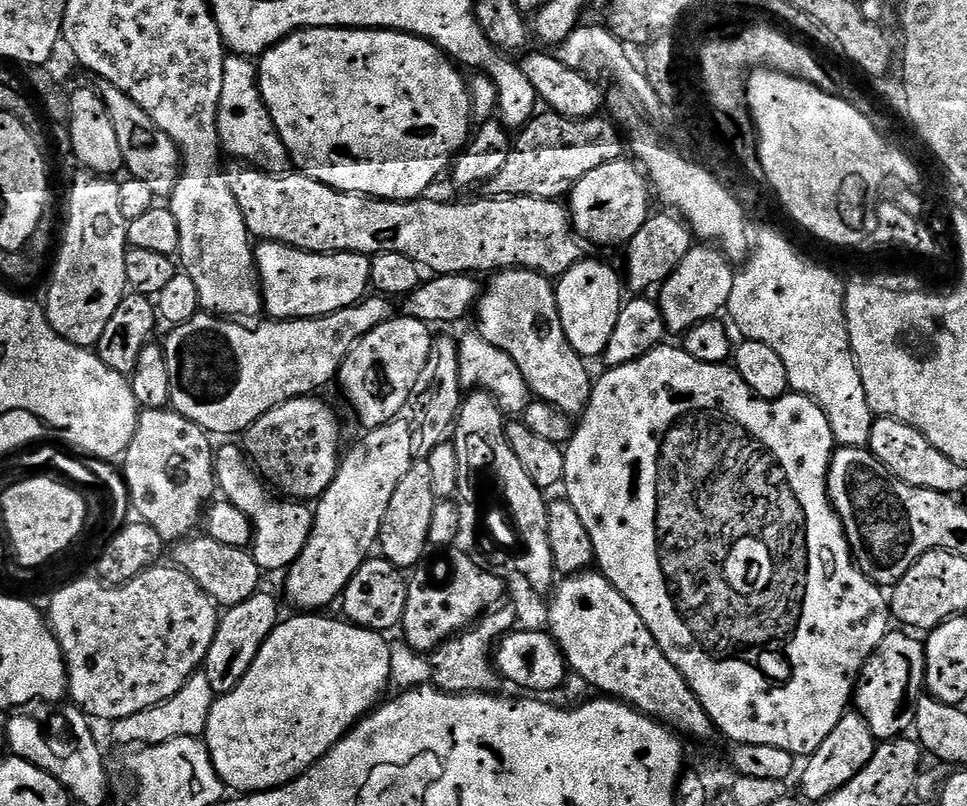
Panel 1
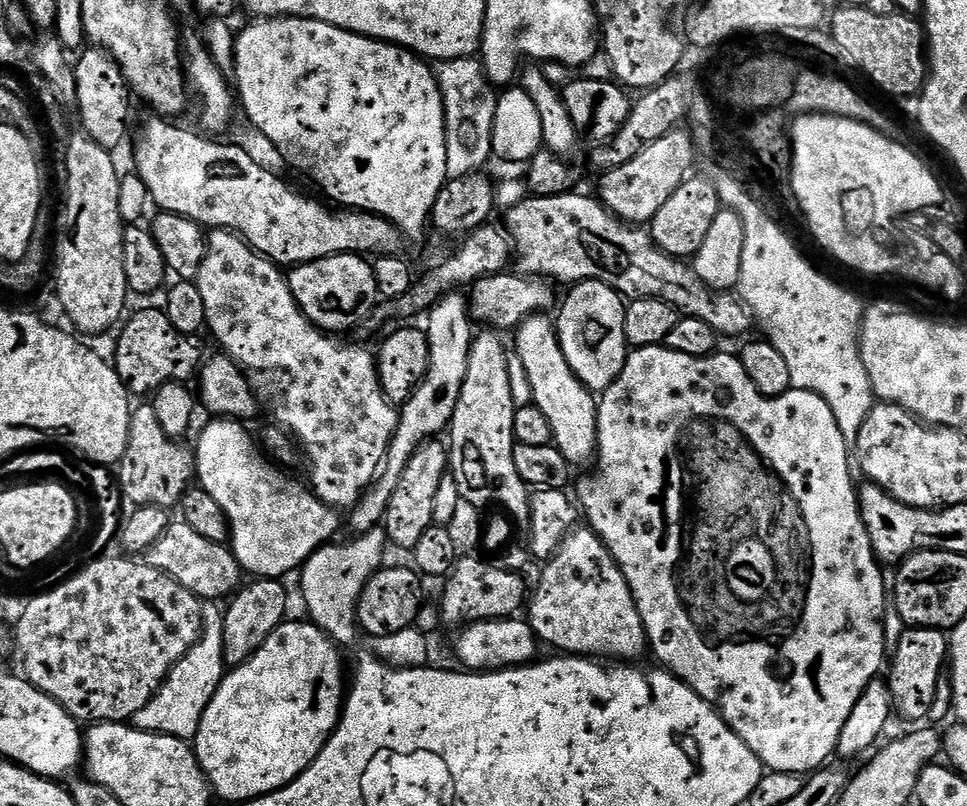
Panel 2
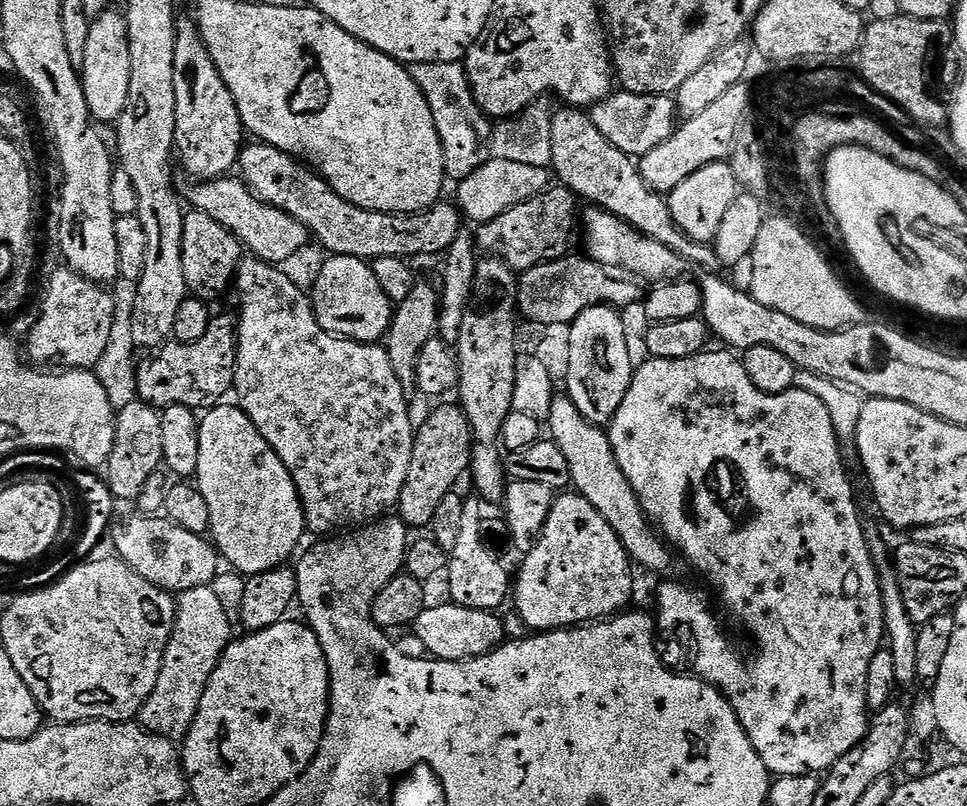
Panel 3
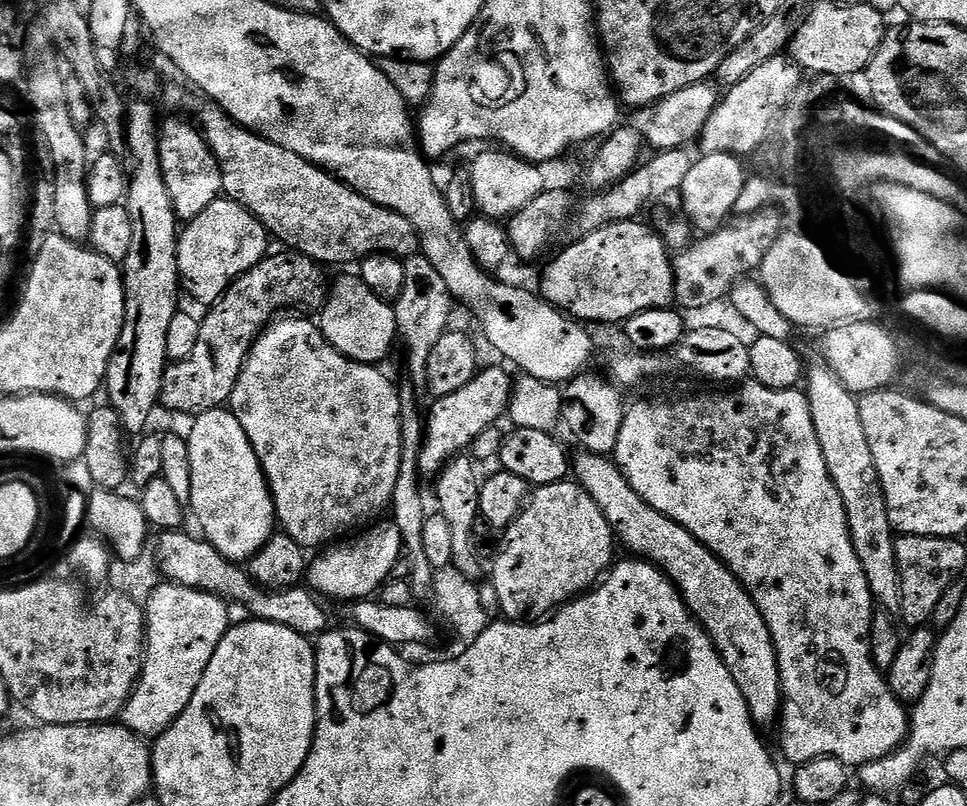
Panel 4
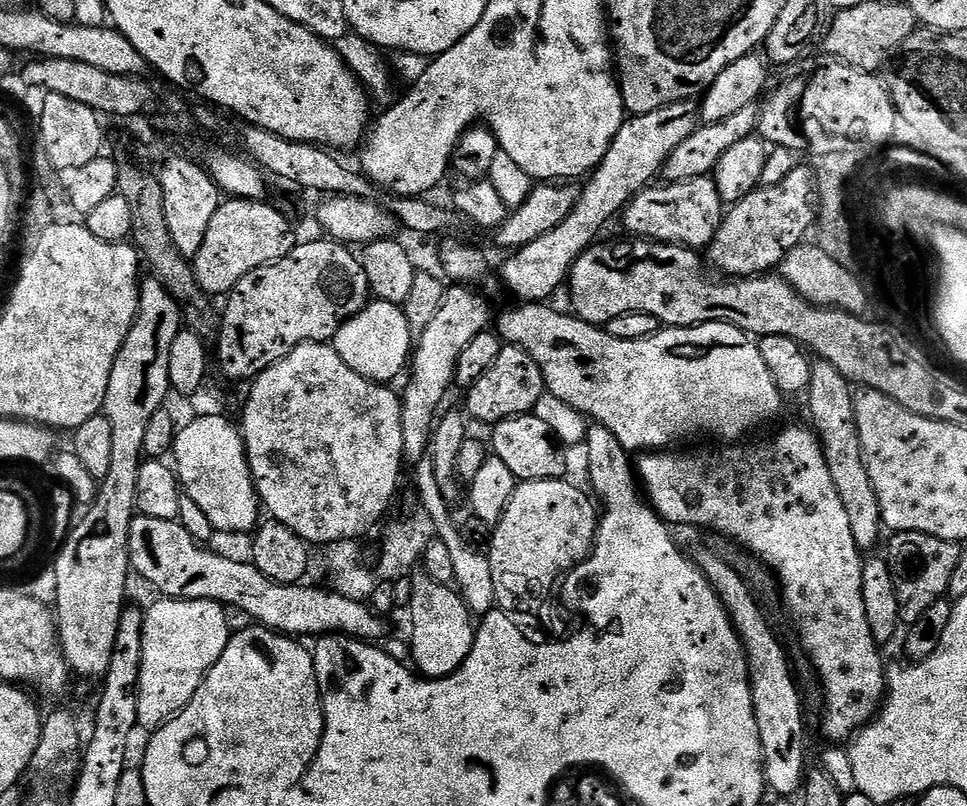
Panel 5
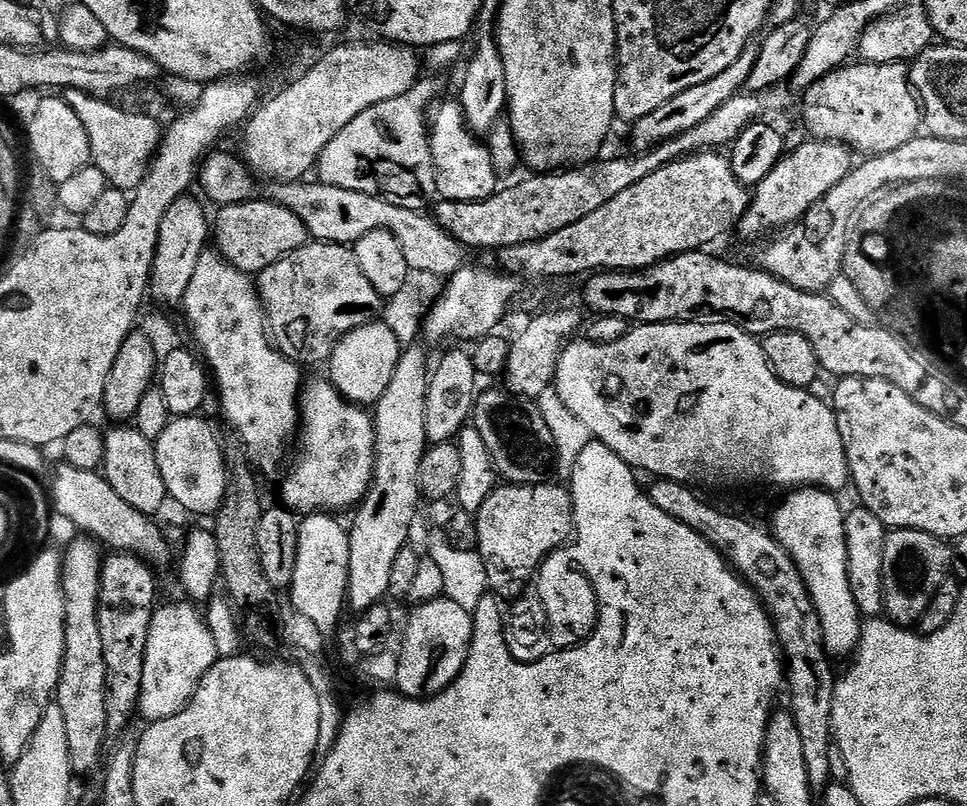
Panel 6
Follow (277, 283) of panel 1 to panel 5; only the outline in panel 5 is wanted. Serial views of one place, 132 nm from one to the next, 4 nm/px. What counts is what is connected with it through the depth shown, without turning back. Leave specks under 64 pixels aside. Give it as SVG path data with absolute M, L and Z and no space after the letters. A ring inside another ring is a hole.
M373 299L361 312L340 325L334 337L337 354L358 374L368 380L392 382L400 371L407 369L414 350L414 335L407 324L403 307L385 300Z

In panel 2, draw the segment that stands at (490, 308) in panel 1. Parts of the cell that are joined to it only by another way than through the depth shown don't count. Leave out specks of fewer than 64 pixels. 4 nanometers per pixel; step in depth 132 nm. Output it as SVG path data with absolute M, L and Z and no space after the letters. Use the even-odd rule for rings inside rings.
M544 314L527 316L515 329L516 348L514 354L522 358L522 366L526 366L526 374L530 377L532 403L550 422L552 439L555 447L566 458L569 466L584 464L596 454L596 406L597 397L589 392L588 387L570 370L570 362L566 362L566 354L562 354L560 339L556 337L556 326Z

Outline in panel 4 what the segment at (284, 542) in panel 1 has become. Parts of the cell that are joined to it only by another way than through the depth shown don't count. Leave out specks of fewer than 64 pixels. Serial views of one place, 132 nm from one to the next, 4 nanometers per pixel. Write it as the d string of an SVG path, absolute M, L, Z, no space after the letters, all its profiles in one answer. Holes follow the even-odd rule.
M227 407L204 412L195 417L191 424L192 429L186 432L190 446L191 515L192 512L196 515L196 520L204 531L201 532L203 539L216 547L227 560L247 562L254 554L258 554L258 550L262 550L262 546L266 546L266 542L278 528L272 491L268 489L268 480L258 462L258 454L254 454L254 446L250 446L250 438L246 438L242 422L238 422L238 418L234 418L234 414Z

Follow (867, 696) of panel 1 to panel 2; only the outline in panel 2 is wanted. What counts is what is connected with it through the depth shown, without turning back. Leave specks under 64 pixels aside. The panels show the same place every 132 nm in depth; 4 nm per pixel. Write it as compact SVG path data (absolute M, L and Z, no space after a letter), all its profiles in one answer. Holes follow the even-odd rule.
M909 628L903 629L900 641L896 644L896 653L891 653L890 667L886 672L888 689L892 695L892 706L908 720L923 721L927 717L934 702L935 688L941 679L940 667L945 667L950 656L950 640L938 628Z

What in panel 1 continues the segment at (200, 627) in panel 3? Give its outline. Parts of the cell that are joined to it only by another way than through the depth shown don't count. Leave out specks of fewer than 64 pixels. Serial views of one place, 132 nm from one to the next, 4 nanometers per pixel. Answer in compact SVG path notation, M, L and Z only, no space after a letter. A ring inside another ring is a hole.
M201 670L190 677L186 686L182 686L182 690L178 690L178 694L174 694L174 698L153 708L142 710L138 714L130 714L130 718L115 721L111 725L112 736L120 744L132 744L128 746L161 744L170 742L174 738L186 738L187 736L203 737L206 722L210 718L212 703L216 701L216 698L216 692L210 690L210 681Z

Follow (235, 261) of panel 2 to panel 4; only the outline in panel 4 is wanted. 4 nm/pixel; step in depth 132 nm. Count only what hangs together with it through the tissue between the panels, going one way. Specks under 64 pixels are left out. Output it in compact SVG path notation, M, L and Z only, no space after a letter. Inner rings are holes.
M277 318L260 333L260 337L254 342L254 346L250 350L250 354L244 363L242 374L238 378L238 382L232 391L232 399L230 401L230 411L234 414L234 418L238 418L238 422L242 422L242 430L246 430L246 438L250 438L250 446L254 446L254 454L258 454L258 462L264 471L264 477L268 480L268 489L272 491L272 501L276 507L276 519L279 527L282 529L283 535L294 538L294 542L298 542L305 550L323 549L325 546L331 545L333 542L339 541L341 538L347 537L349 534L355 533L357 530L363 529L365 526L371 525L377 519L376 516L380 511L387 509L392 503L392 495L394 494L394 486L398 483L398 466L402 466L402 426L400 425L400 389L381 369L374 364L363 364L357 360L351 360L348 356L344 356L334 346L330 346L330 342L320 332L319 327L315 323L312 324L308 320L284 320L288 318Z

